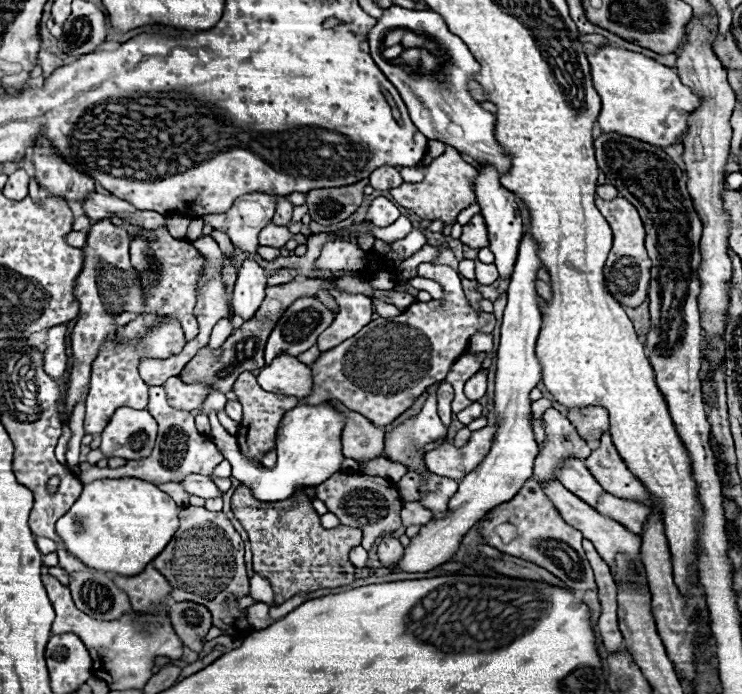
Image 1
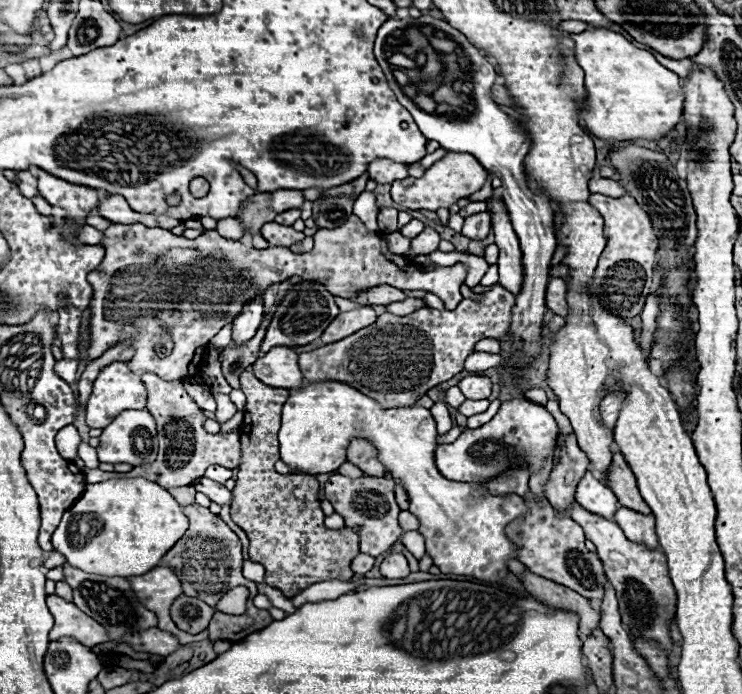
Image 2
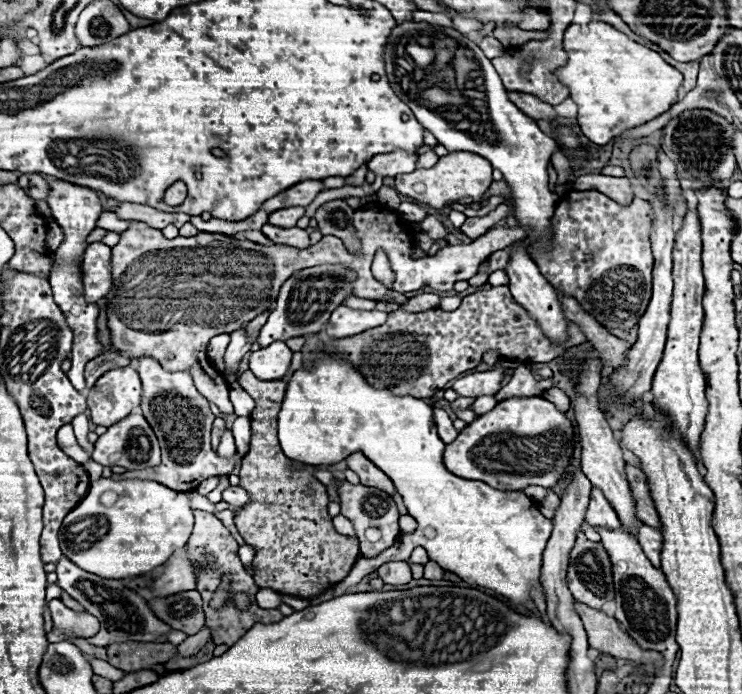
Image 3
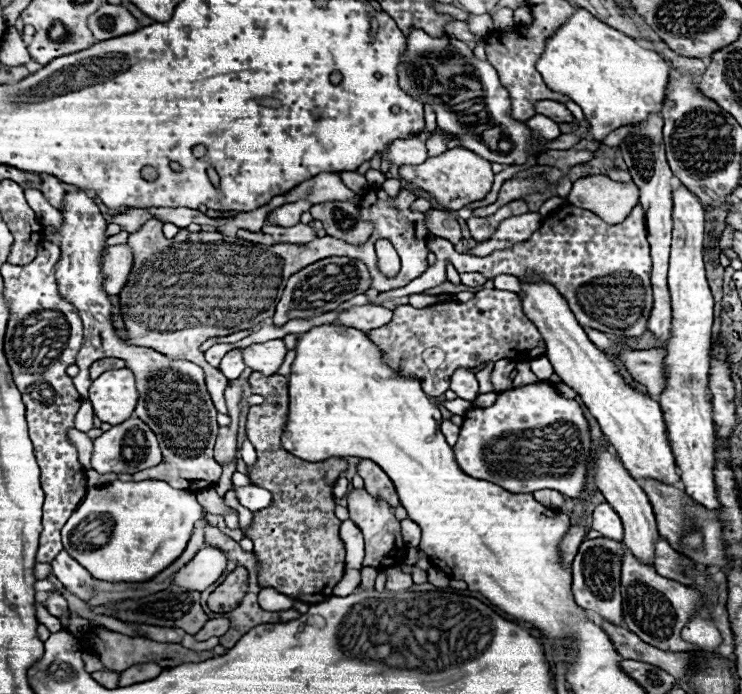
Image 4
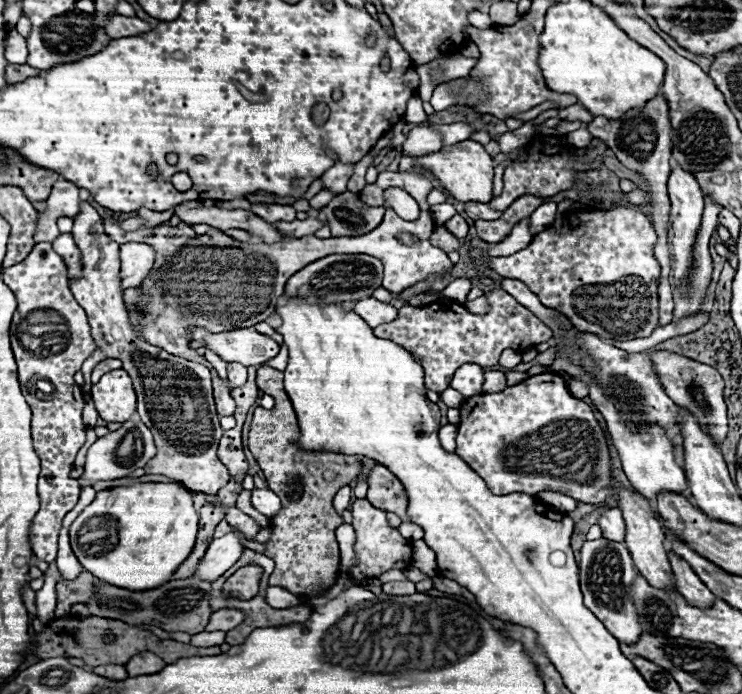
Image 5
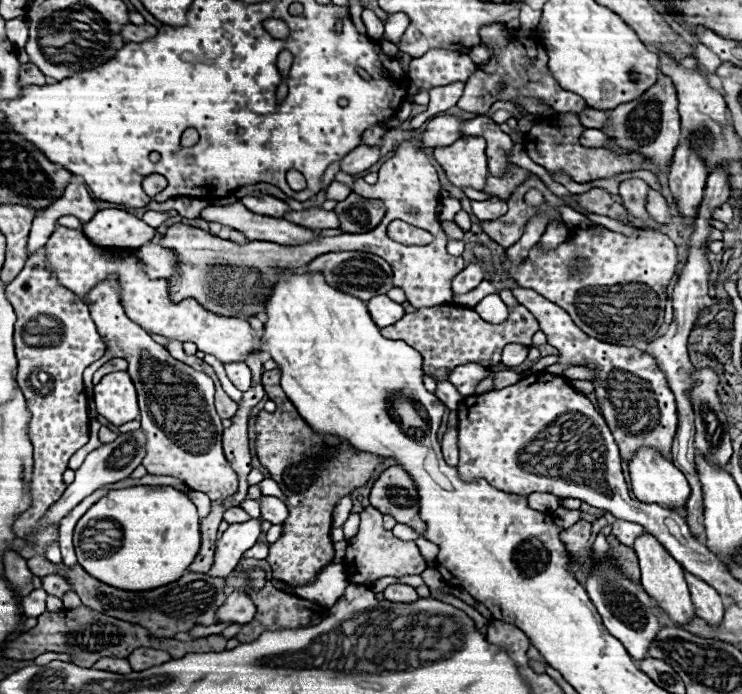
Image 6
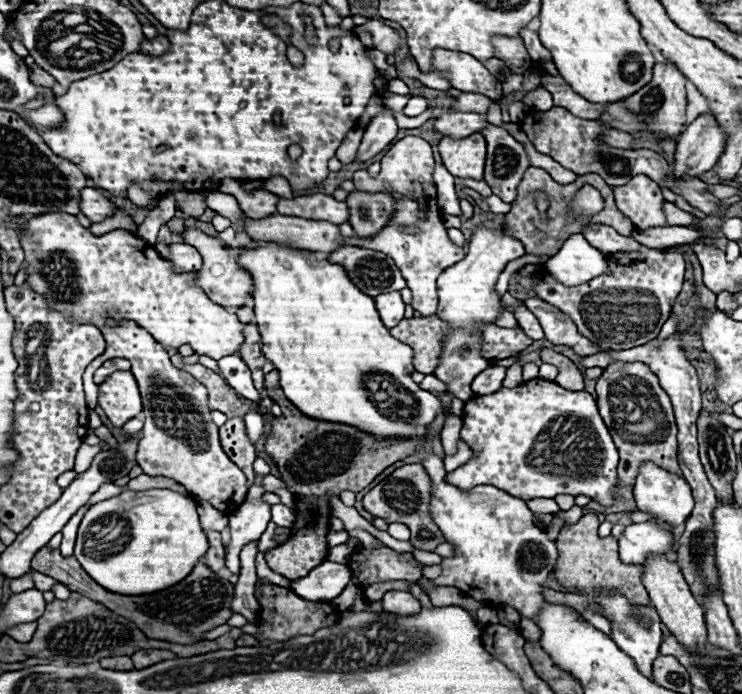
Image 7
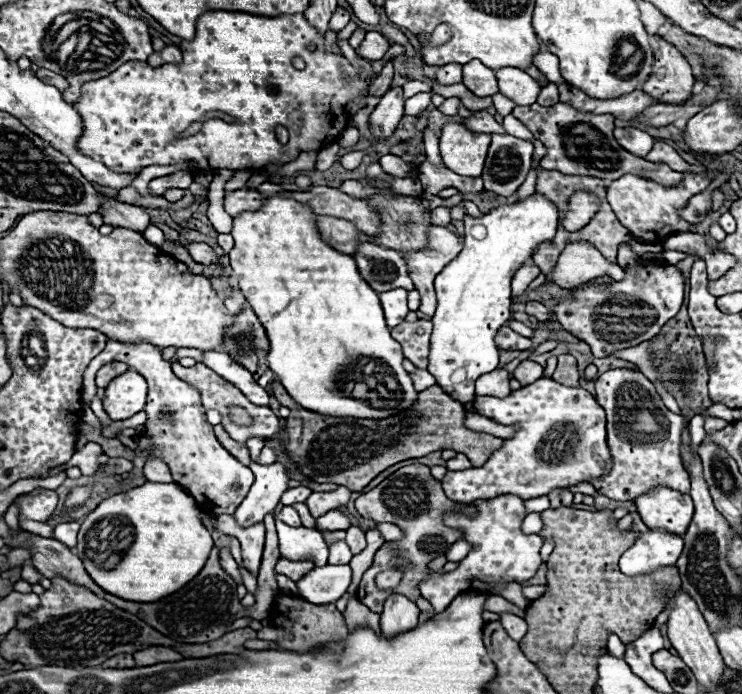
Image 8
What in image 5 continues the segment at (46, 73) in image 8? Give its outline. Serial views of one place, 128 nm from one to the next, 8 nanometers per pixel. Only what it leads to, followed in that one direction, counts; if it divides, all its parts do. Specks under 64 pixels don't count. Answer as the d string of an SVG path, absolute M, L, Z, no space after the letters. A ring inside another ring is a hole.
M10 64L6 68L8 84L18 84L18 82L24 82L26 78L34 78L34 76L40 76L40 70L32 68L28 64Z

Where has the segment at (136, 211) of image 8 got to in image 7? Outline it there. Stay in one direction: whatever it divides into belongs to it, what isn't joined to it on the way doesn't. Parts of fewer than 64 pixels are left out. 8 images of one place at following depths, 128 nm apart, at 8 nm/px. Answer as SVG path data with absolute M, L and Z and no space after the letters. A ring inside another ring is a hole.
M84 188L82 192L82 212L92 222L104 222L106 218L114 216L118 212L116 204L110 202L98 188Z

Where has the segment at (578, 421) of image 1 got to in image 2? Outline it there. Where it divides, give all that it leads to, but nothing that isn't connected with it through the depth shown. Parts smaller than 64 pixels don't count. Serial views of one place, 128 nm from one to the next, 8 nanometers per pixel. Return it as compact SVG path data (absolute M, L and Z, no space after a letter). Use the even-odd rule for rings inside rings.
M614 390L614 392L608 392L602 402L600 402L600 414L602 414L602 420L608 428L612 428L618 420L618 414L622 410L622 404L626 400L626 392L622 390Z

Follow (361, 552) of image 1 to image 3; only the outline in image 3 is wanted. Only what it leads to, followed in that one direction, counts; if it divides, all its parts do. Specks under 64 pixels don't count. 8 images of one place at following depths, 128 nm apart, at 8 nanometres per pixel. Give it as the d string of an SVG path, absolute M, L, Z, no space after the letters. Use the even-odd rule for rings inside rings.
M312 334L306 344L302 346L304 366L296 370L288 382L286 398L282 410L278 414L278 439L281 449L288 458L294 458L304 464L322 466L322 464L336 464L348 454L362 452L368 460L372 460L396 486L396 492L404 498L408 514L416 518L418 528L414 534L402 534L398 542L380 554L376 560L360 558L348 576L334 586L334 596L346 592L346 588L356 586L364 576L374 572L388 560L408 560L410 552L416 546L428 550L430 560L438 562L440 568L454 572L468 584L478 584L482 588L490 588L508 602L516 606L524 606L532 600L532 590L544 592L540 584L540 570L542 570L542 552L548 544L552 534L552 520L544 518L536 508L536 502L528 498L524 492L510 492L510 490L496 490L480 480L464 480L454 476L444 466L444 442L438 438L436 422L432 406L426 404L422 398L412 396L396 396L388 388L374 388L364 382L362 374L344 358L334 354L322 354L316 360L308 360L322 352L322 348L330 342L330 338L322 338L320 334Z

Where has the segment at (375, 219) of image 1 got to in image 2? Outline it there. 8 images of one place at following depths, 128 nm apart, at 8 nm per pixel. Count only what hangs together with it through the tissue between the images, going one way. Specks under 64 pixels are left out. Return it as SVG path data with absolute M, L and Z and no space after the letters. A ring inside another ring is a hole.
M380 208L378 226L384 234L396 231L398 229L398 210L396 208Z

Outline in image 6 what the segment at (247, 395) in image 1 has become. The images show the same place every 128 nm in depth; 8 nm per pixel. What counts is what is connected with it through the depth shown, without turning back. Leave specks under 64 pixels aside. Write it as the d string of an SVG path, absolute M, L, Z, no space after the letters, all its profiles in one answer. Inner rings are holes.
M278 368L262 374L262 386L278 408L276 412L260 412L256 418L256 454L272 480L280 484L290 510L290 516L282 524L282 536L278 542L270 544L266 562L270 564L274 578L290 586L304 586L314 582L318 572L334 558L334 542L330 538L334 506L342 496L364 486L384 458L360 452L352 444L344 442L344 438L332 434L318 436L282 392Z

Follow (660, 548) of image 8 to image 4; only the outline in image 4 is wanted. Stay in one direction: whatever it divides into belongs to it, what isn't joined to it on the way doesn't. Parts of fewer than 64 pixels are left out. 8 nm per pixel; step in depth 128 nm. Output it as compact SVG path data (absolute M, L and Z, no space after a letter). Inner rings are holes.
M606 502L596 506L592 528L598 530L604 538L612 538L612 540L618 540L618 542L622 540L622 520L612 510L612 506L608 506Z

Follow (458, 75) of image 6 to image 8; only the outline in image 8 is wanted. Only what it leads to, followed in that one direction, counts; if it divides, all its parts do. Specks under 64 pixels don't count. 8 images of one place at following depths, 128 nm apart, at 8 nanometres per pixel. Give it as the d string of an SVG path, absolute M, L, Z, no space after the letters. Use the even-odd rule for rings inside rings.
M470 60L464 64L464 86L476 96L494 96L498 92L498 82L492 70L480 64L480 60Z

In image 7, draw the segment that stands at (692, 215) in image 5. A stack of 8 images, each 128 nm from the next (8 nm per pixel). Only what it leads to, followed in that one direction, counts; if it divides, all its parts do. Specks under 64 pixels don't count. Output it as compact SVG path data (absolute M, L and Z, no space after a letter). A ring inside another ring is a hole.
M712 112L700 114L678 138L674 176L698 176L714 168L726 148L726 134Z

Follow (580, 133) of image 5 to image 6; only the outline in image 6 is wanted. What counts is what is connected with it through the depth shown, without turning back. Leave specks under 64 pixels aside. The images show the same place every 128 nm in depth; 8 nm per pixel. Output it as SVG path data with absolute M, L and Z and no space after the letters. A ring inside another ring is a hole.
M586 128L584 130L584 134L582 134L582 138L580 138L580 142L584 144L584 146L588 146L588 148L604 148L604 146L608 146L610 142L612 142L612 138L608 138L602 130L598 130L598 128Z

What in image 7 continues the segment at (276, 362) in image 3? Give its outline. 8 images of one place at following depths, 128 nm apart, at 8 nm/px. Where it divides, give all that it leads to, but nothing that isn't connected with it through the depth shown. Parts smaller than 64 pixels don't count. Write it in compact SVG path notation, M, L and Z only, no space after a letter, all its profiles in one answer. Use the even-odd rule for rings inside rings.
M40 214L30 218L22 226L20 240L26 262L26 282L30 284L30 288L36 294L44 296L52 310L62 312L64 316L74 318L80 324L94 324L102 330L108 320L132 320L140 328L148 330L162 346L178 348L182 344L190 344L196 354L206 354L214 360L236 354L240 342L244 342L244 324L236 318L236 314L230 314L224 306L216 306L216 302L206 298L204 290L196 286L198 274L174 272L172 262L164 260L154 250L154 246L150 246L136 234L130 234L126 230L112 230L104 236L94 236L88 228L80 226L76 216L72 214Z

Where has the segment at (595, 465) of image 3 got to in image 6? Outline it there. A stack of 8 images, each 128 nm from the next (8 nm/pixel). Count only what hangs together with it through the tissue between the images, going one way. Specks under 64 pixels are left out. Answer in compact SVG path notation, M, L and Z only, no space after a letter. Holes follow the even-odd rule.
M644 534L644 536L636 538L634 550L640 560L644 590L656 600L656 604L670 616L670 620L674 624L686 626L688 622L692 622L692 618L696 618L696 610L694 610L692 598L690 598L688 584L684 580L684 568L676 560L672 560L672 556L660 546L660 542L652 534Z

